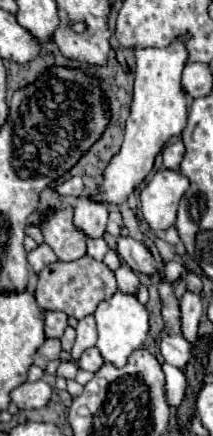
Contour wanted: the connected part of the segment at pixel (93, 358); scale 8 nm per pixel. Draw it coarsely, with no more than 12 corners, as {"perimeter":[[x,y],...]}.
{"perimeter":[[96,346],[78,360],[82,370],[98,372],[104,358]]}

